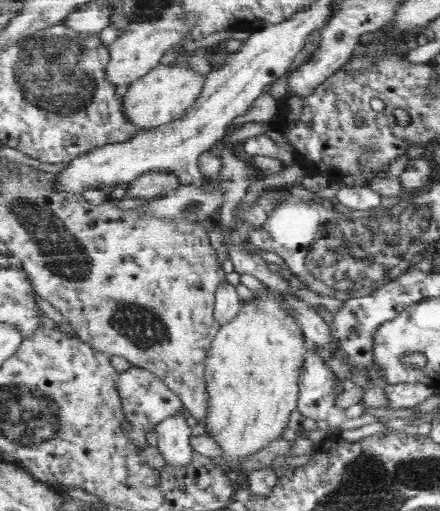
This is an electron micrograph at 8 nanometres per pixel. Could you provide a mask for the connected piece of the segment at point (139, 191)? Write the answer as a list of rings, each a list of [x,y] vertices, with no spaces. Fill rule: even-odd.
[[[149,170],[128,183],[127,197],[150,200],[181,189],[183,182],[169,170]]]

